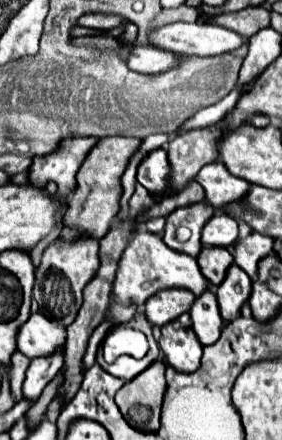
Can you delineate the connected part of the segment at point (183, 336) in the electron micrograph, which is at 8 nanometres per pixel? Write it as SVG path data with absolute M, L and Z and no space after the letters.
M188 313L162 327L160 349L164 351L168 365L180 373L194 373L200 367L202 343L192 331Z

